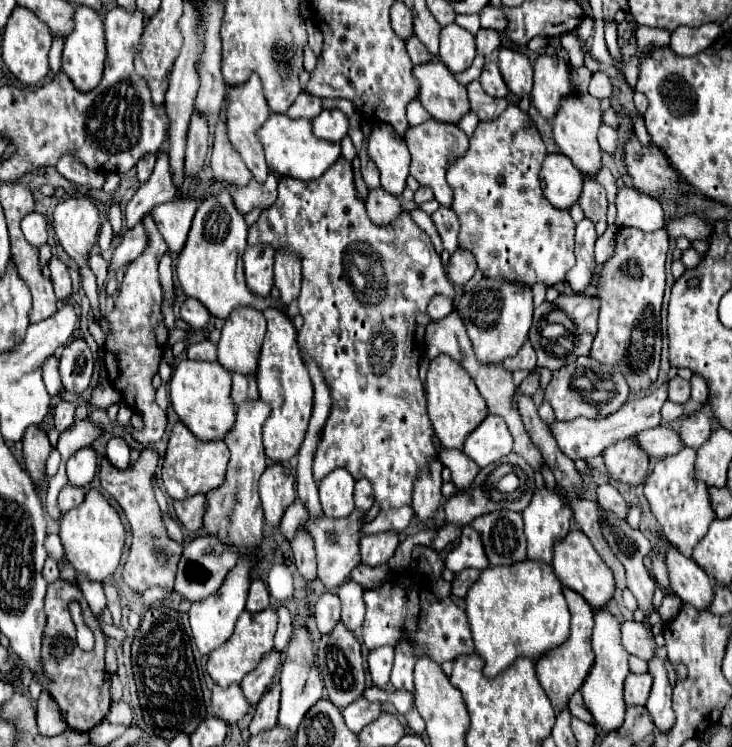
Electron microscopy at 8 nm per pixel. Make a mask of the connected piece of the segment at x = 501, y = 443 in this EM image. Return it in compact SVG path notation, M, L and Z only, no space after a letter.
M486 416L486 420L466 436L462 452L474 460L480 468L498 462L512 452L512 436L502 416Z

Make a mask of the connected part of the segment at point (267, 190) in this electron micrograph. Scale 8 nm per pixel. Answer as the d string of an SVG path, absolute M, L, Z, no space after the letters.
M270 172L264 184L250 180L244 188L230 188L234 204L240 208L242 214L250 212L252 208L270 208L276 202L276 188L278 188L278 174Z

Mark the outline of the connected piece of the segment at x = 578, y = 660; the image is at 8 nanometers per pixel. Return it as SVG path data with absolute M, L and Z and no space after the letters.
M564 588L564 596L568 600L568 606L570 606L570 612L572 612L572 628L570 628L570 636L564 644L556 646L554 650L542 654L538 660L536 660L536 674L538 674L538 680L542 684L542 688L546 690L556 714L562 710L562 706L568 704L570 696L580 690L582 686L582 680L586 678L592 662L594 662L594 654L592 654L592 630L594 630L594 608L582 600L582 596L570 588Z

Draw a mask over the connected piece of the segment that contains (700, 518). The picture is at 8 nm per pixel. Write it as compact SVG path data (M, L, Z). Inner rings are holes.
M682 448L678 454L666 456L654 466L644 484L644 494L650 502L650 508L662 524L662 534L680 552L684 552L684 556L692 556L696 544L706 536L708 526L714 520L708 500L708 486L694 476L694 458L696 452L692 448Z

